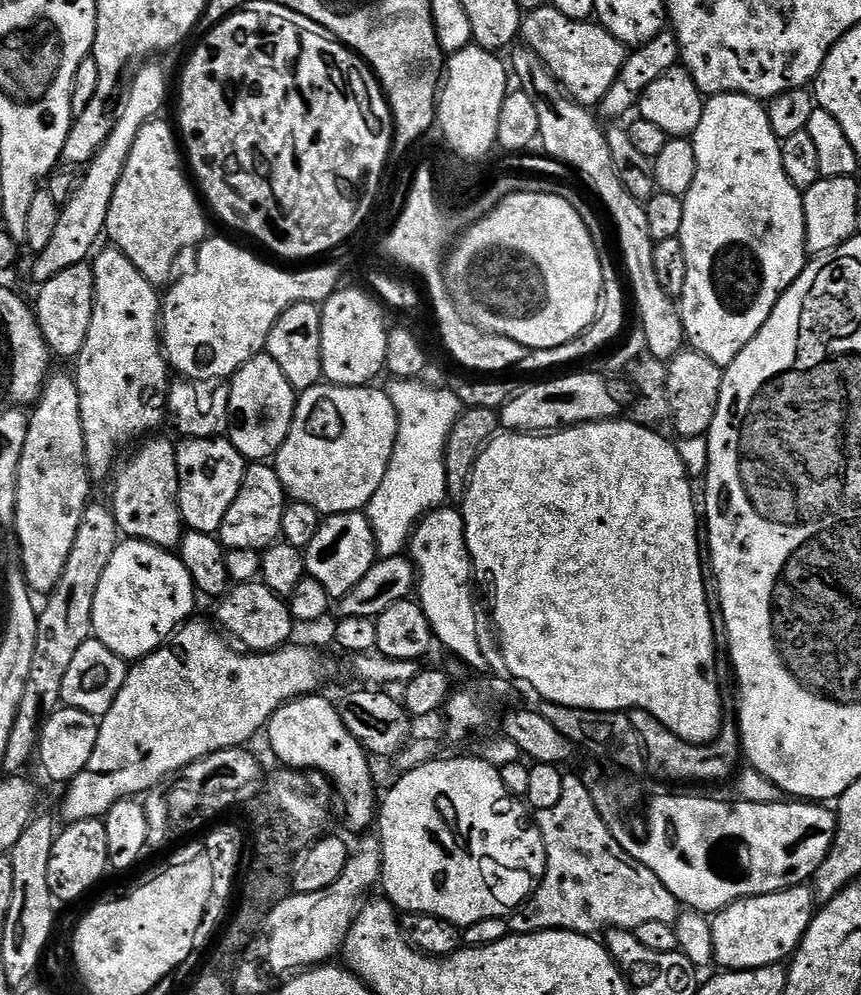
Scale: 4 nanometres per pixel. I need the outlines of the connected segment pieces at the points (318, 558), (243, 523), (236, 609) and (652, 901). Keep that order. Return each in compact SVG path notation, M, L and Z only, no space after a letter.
M363 511L340 512L336 516L328 516L314 534L314 542L306 550L306 572L314 577L333 598L350 594L362 578L376 563L376 539L367 515Z
M252 462L245 467L242 490L234 498L234 506L226 510L218 539L225 549L260 552L281 539L282 514L286 507L286 493L275 467L268 462Z
M262 582L237 583L229 588L227 594L219 597L217 604L220 605L216 608L215 623L249 653L274 652L293 639L294 621L292 611L288 608L288 600L274 594L274 590L270 590Z
M565 775L562 802L536 812L534 823L542 834L548 865L543 880L527 901L530 911L568 912L567 931L583 936L623 929L624 920L679 921L682 906L674 894L658 882L654 870L646 870L616 841L596 808L592 788L578 777Z

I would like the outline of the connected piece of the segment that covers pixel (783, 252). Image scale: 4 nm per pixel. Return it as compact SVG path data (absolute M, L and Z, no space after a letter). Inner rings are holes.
M726 92L722 96L713 96L705 103L702 122L698 122L698 130L691 134L690 141L694 148L694 156L697 158L697 170L694 174L693 184L682 197L684 210L682 214L682 230L678 237L680 252L684 255L684 293L678 296L680 317L684 323L684 335L691 351L706 354L710 362L714 362L720 368L727 368L738 354L752 341L762 330L766 318L774 310L774 306L782 298L785 290L802 274L806 263L806 226L804 225L804 198L801 189L786 178L786 170L782 170L782 154L780 153L780 141L770 126L768 109L761 101L752 96L743 96L740 92Z

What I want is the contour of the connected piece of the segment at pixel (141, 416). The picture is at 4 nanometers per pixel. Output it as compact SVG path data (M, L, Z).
M101 247L91 261L96 297L90 330L74 371L86 458L93 477L113 471L120 444L139 441L155 433L163 420L165 423L170 387L170 369L162 351L161 293L120 248L107 247Z

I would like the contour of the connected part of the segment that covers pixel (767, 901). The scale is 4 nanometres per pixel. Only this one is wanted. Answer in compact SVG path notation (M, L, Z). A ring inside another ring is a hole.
M808 886L751 896L731 904L711 917L715 963L724 970L745 972L771 964L784 964L795 956L818 911L818 901Z

